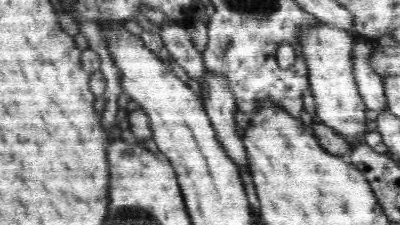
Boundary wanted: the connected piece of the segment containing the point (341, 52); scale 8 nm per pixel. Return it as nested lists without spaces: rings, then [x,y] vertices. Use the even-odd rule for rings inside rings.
[[[320,23],[302,36],[303,52],[309,69],[309,88],[314,97],[316,120],[333,128],[349,146],[358,146],[366,131],[366,108],[359,95],[354,75],[354,35],[328,24]]]

